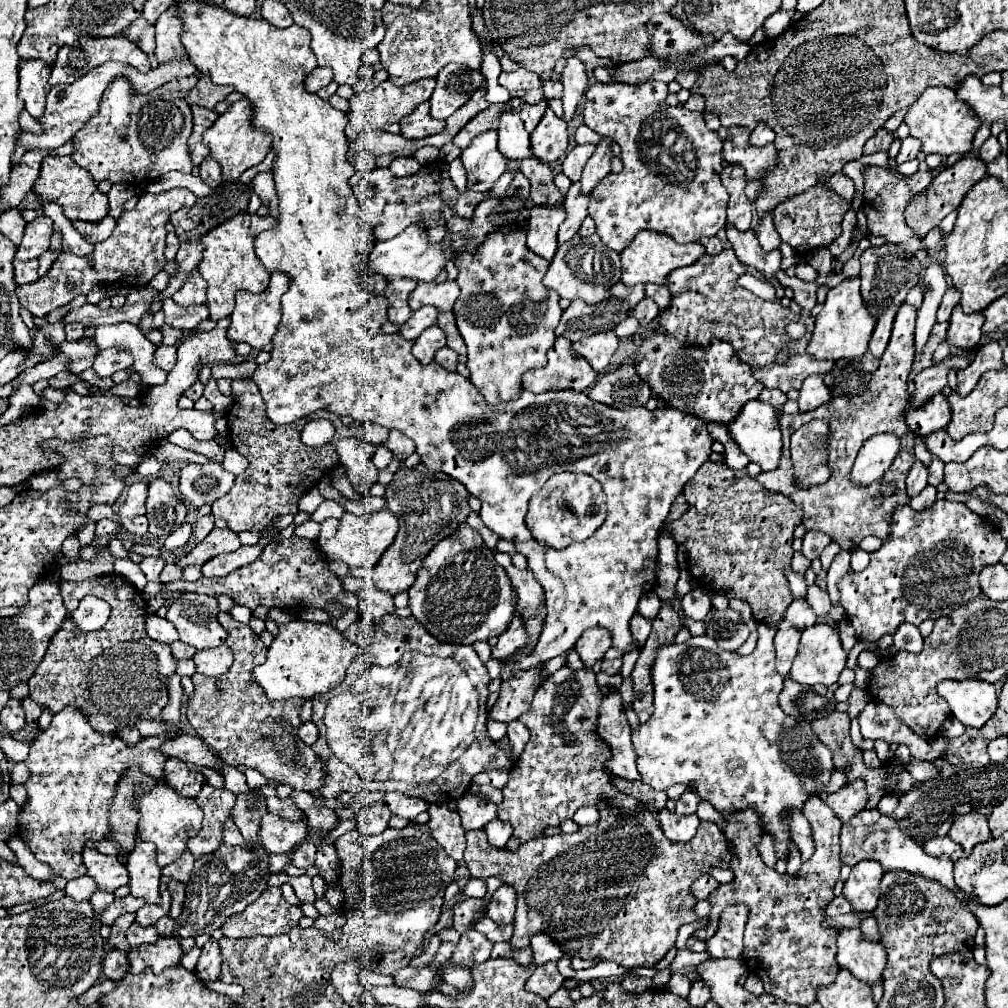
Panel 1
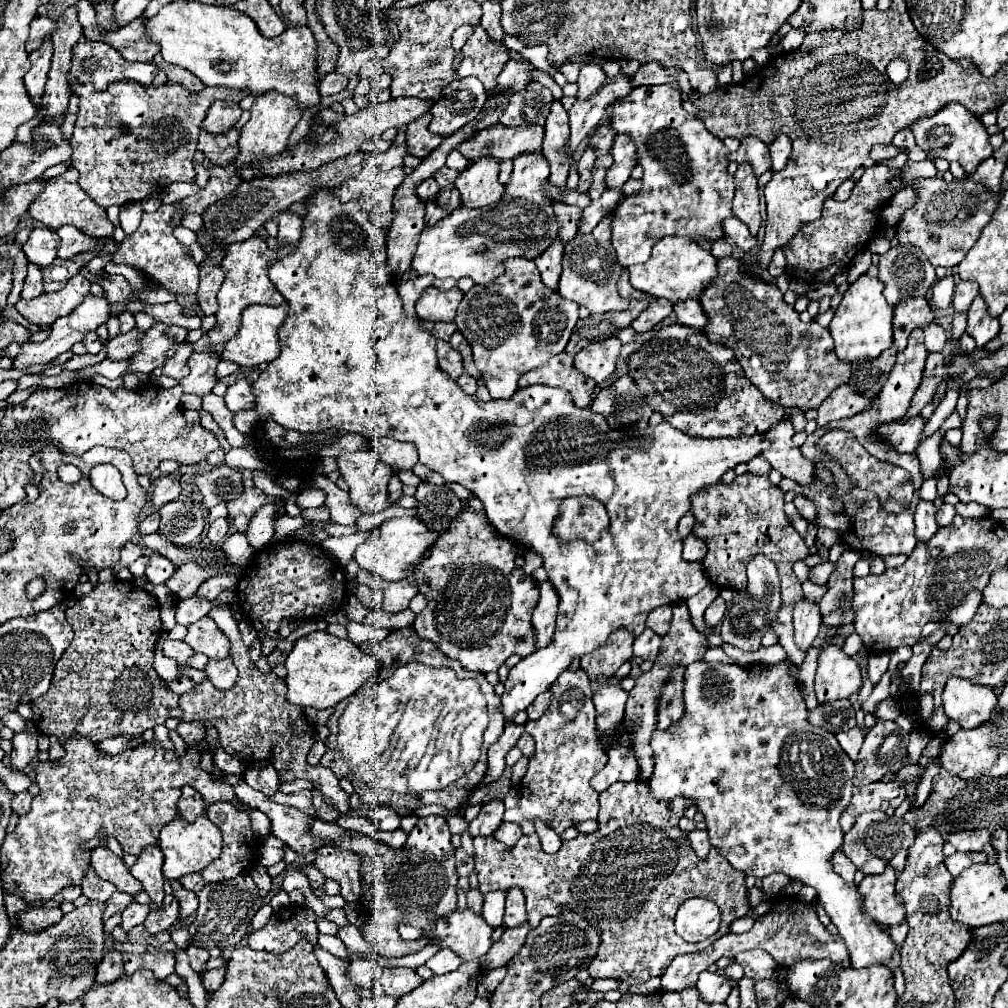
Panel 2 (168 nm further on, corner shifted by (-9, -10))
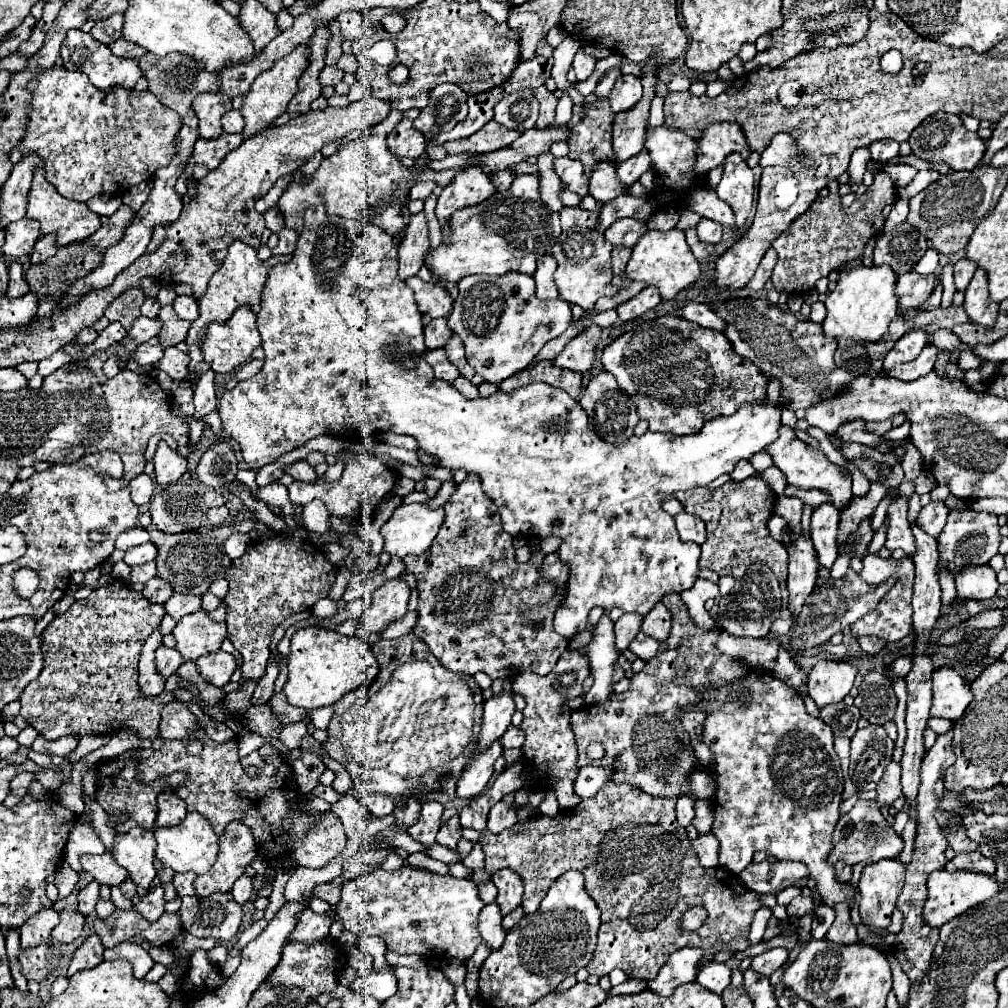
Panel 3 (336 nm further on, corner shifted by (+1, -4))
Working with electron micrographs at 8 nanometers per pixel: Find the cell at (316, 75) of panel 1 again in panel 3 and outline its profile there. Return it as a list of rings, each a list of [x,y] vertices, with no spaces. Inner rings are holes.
[[[324,67],[318,81],[320,81],[320,85],[332,85],[334,87],[342,81],[342,77],[344,77],[344,71],[340,71],[338,67]]]

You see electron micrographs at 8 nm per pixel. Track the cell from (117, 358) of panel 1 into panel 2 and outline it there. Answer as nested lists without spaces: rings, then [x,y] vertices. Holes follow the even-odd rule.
[[[154,323],[154,325],[142,335],[142,339],[140,339],[140,351],[134,353],[134,355],[130,357],[130,361],[128,361],[128,369],[122,373],[122,377],[128,375],[128,373],[146,373],[146,375],[148,375],[148,373],[152,373],[154,369],[162,367],[164,361],[166,361],[166,351],[168,351],[168,347],[174,345],[174,343],[182,343],[182,341],[186,339],[186,333],[188,333],[186,329],[176,327],[176,325]]]

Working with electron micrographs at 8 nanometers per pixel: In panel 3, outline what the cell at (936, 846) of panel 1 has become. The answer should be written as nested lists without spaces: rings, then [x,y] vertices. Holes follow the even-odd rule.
[[[980,851],[974,853],[958,853],[950,863],[946,863],[948,871],[974,871],[974,873],[996,873],[996,863],[988,857],[984,857]]]

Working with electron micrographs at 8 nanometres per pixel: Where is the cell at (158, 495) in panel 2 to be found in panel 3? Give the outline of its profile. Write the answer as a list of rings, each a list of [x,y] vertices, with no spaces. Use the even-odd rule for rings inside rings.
[[[160,441],[154,453],[154,481],[158,485],[176,483],[188,469],[188,463],[178,451],[170,449],[166,441]]]

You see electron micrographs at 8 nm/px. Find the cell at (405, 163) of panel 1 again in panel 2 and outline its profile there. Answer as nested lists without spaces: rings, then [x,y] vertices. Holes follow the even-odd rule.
[[[430,177],[430,179],[426,179],[426,181],[422,181],[418,187],[416,187],[416,195],[422,199],[422,201],[428,201],[428,199],[434,199],[436,197],[436,193],[440,191],[440,187],[438,187],[438,183],[434,181],[434,177]]]

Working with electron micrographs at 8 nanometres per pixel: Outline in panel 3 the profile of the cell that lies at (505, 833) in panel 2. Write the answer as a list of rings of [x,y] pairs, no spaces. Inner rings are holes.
[[[498,801],[488,815],[488,831],[498,833],[504,831],[508,827],[512,827],[516,823],[516,809],[514,805],[506,805],[504,801]]]

